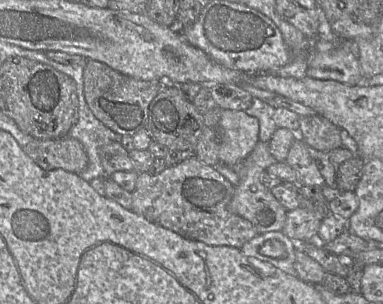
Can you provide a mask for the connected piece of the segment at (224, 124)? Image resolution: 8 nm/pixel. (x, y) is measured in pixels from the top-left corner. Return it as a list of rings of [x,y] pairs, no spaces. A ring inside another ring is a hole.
[[[223,109],[218,123],[219,163],[238,165],[259,141],[259,122],[244,110]]]

